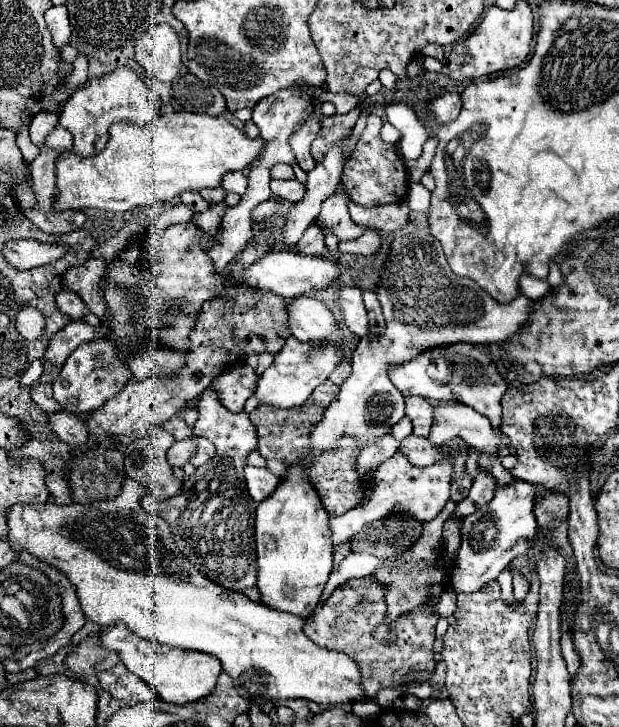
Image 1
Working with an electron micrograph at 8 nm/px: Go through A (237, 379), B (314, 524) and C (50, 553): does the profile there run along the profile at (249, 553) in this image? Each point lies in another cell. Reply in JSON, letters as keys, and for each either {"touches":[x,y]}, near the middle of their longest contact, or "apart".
{"A":{"touches":[221,404]},"B":{"touches":[255,544]},"C":{"touches":[181,552]}}

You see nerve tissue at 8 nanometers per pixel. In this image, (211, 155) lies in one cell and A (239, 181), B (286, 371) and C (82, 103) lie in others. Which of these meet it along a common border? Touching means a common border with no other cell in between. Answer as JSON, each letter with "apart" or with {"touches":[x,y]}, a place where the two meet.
{"A":{"touches":[228,173]},"B":"apart","C":{"touches":[109,136]}}

